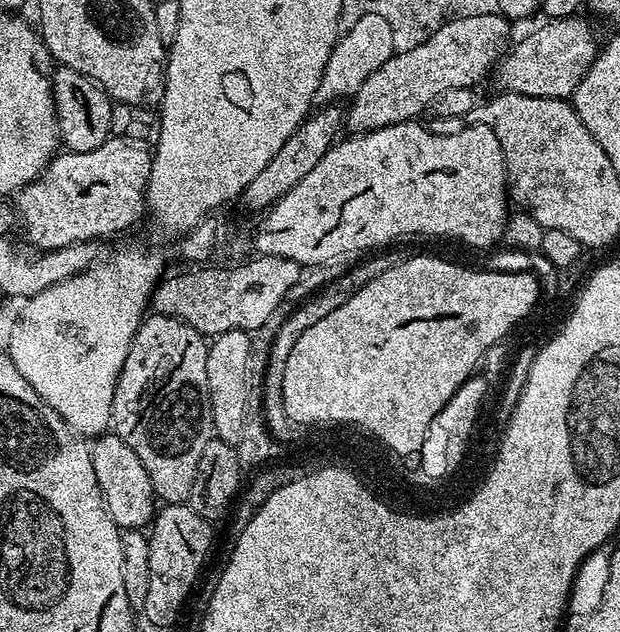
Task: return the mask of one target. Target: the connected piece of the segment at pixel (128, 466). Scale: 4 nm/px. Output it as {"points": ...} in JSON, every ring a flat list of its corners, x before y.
{"points":[[106,431,89,445,91,467,95,467,95,479,99,483,99,491,103,495,103,503,118,529,144,530,155,516,155,498,151,487,151,475,143,463,139,463,139,455,123,443,116,433]]}

